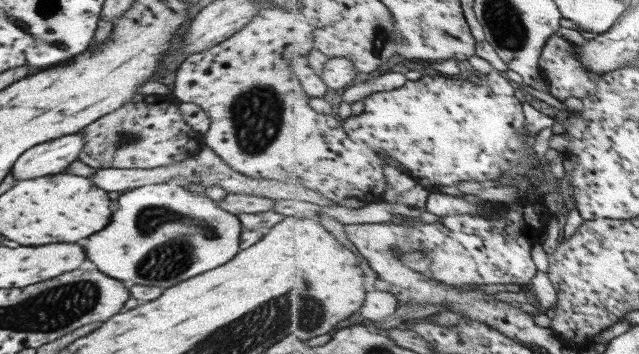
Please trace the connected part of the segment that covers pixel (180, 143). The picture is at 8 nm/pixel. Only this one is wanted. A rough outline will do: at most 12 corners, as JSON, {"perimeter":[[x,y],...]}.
{"perimeter":[[169,95],[85,125],[91,168],[152,169],[204,145]]}

